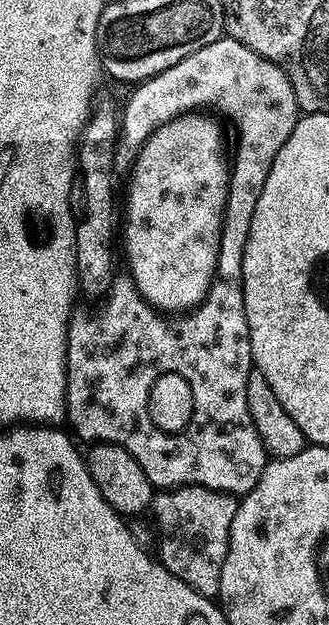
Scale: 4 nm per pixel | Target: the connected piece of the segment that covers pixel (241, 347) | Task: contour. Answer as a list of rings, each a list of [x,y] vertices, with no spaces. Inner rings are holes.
[[[225,36],[212,44],[204,44],[204,48],[196,48],[196,52],[192,52],[192,56],[184,56],[180,64],[172,64],[172,68],[137,83],[131,90],[134,91],[126,107],[120,110],[120,133],[114,161],[118,168],[126,168],[133,163],[134,155],[146,142],[150,131],[180,114],[215,106],[234,121],[238,129],[238,151],[232,154],[230,191],[226,197],[226,214],[222,218],[218,263],[214,283],[210,285],[206,299],[181,316],[167,316],[153,306],[147,306],[142,293],[128,276],[115,281],[108,297],[101,303],[102,310],[94,310],[91,314],[71,314],[66,337],[65,421],[70,422],[69,429],[79,439],[82,437],[86,444],[115,442],[125,448],[136,464],[144,468],[144,476],[148,476],[151,487],[208,486],[225,494],[241,496],[256,488],[256,480],[260,480],[268,461],[256,424],[252,424],[252,416],[248,412],[248,376],[254,361],[244,312],[244,244],[248,244],[252,212],[256,212],[264,180],[268,180],[268,172],[272,169],[272,160],[276,160],[276,152],[284,148],[284,140],[292,136],[292,128],[296,128],[298,123],[298,101],[288,76],[279,66],[236,39]],[[162,374],[179,374],[188,380],[194,401],[192,420],[177,434],[133,434],[130,430],[147,425],[146,396],[151,384]],[[114,425],[123,426],[126,430],[114,435]]]

